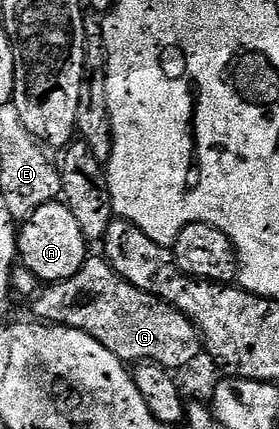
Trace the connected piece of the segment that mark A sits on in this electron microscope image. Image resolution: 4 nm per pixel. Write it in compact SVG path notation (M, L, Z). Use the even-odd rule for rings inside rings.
M61 201L46 203L30 214L21 224L18 236L17 258L21 266L27 267L43 284L59 283L79 271L88 258L88 241L76 225L76 217Z

